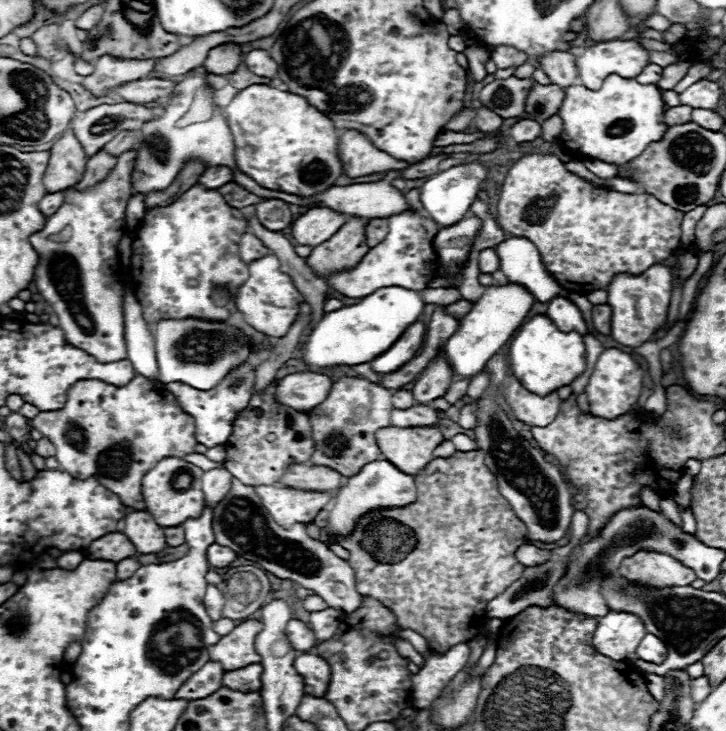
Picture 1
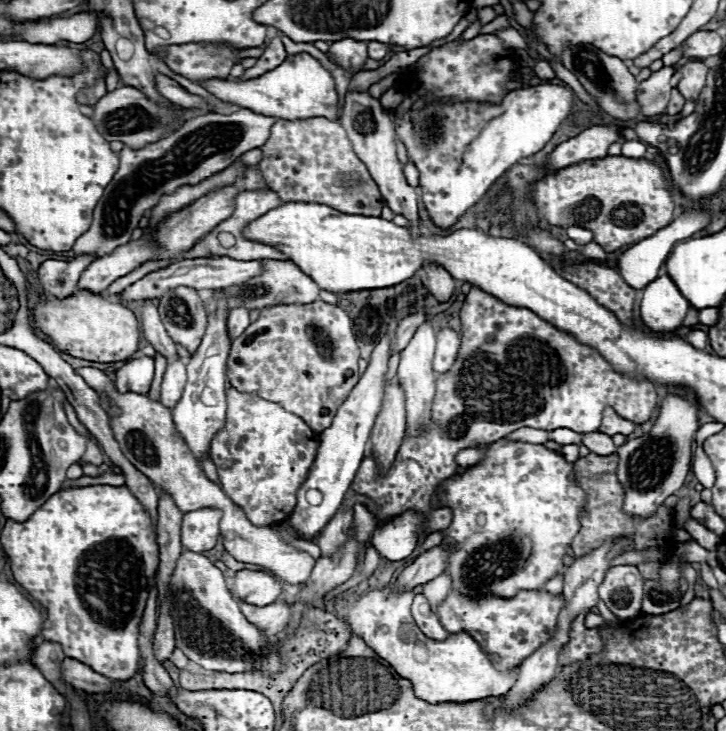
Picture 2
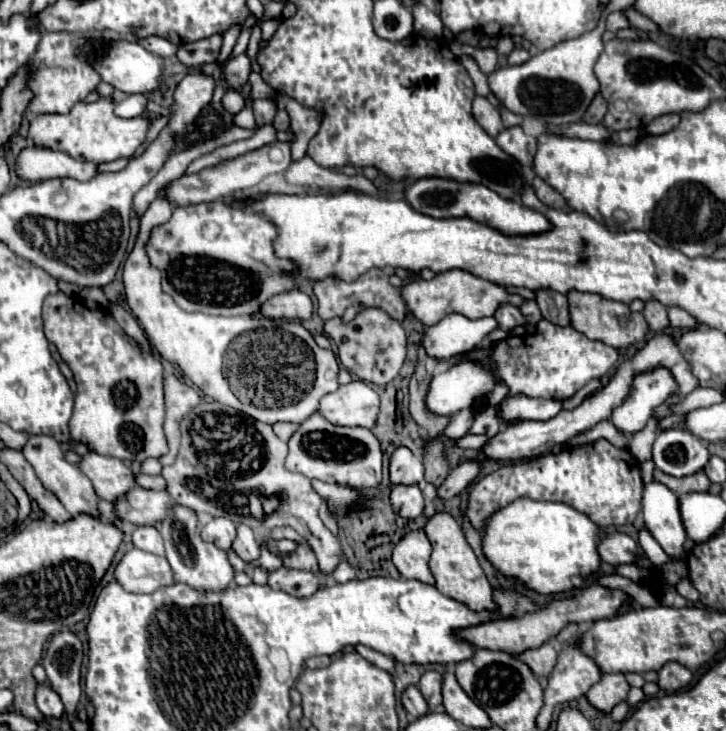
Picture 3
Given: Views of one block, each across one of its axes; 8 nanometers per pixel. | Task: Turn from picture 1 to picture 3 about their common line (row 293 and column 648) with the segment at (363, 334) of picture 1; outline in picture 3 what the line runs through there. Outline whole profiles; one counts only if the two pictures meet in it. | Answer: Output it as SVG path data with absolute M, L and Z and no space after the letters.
M664 368L634 378L632 392L626 402L612 412L612 424L622 434L640 432L652 416L652 408L662 404L670 392L676 390L676 382Z

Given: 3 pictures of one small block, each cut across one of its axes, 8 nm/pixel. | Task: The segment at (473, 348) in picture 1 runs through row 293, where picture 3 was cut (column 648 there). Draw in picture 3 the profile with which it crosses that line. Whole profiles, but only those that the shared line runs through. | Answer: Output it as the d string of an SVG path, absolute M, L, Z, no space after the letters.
M650 482L644 486L642 514L644 514L644 526L658 540L664 552L672 560L684 560L686 530L682 526L678 510L678 496L670 492L664 484Z

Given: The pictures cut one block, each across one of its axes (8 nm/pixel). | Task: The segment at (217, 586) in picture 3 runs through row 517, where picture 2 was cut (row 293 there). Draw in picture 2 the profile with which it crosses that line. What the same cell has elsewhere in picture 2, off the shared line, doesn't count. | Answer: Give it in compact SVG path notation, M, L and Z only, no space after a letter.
M186 286L168 290L160 298L158 314L174 344L184 346L192 356L208 326L208 316L198 292Z

